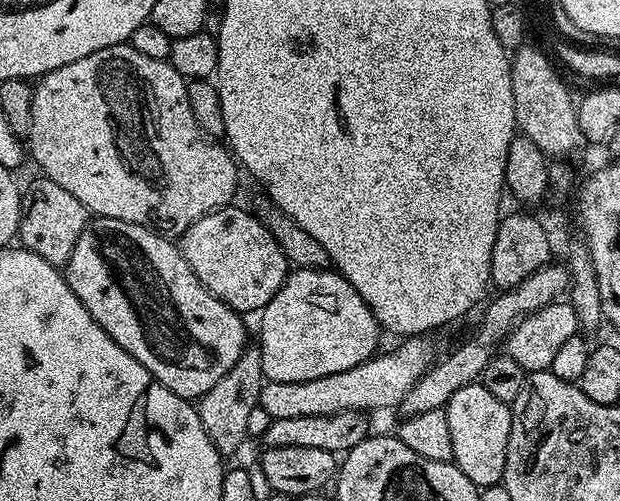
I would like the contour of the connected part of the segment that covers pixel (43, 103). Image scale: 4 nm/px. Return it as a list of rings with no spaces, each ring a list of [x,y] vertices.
[[[130,42],[118,43],[109,49],[97,49],[97,53],[89,53],[89,57],[81,57],[81,61],[73,61],[69,65],[61,65],[61,69],[53,69],[47,75],[38,76],[33,87],[33,115],[31,117],[31,134],[29,136],[29,155],[35,158],[46,178],[52,179],[61,189],[73,193],[77,201],[92,216],[101,219],[116,219],[129,221],[133,225],[147,227],[151,231],[158,231],[160,235],[181,237],[189,225],[201,221],[209,213],[228,206],[239,187],[241,167],[234,154],[222,142],[216,141],[197,125],[197,117],[193,117],[193,109],[189,106],[188,80],[173,69],[173,65],[166,59],[145,57],[145,53],[137,53]]]

